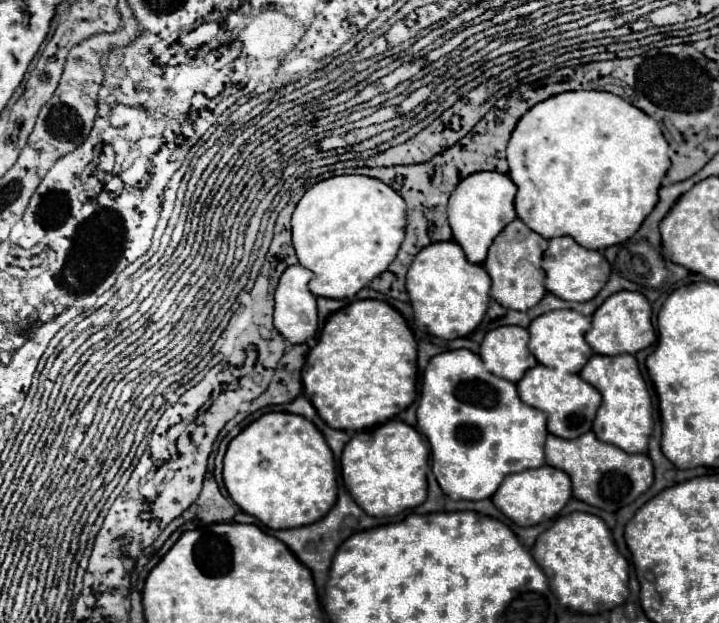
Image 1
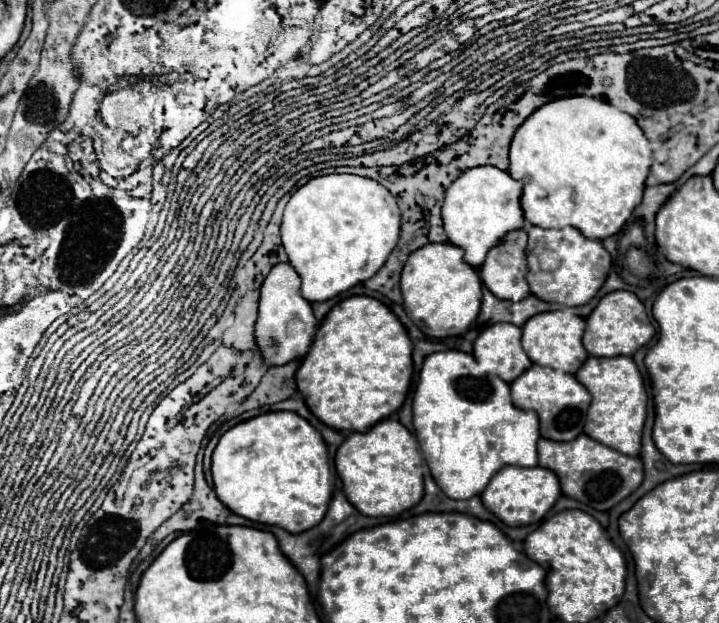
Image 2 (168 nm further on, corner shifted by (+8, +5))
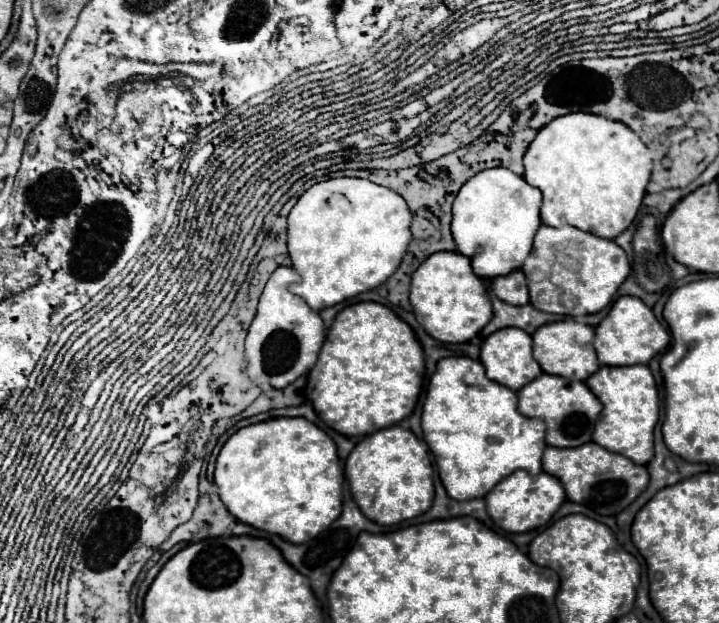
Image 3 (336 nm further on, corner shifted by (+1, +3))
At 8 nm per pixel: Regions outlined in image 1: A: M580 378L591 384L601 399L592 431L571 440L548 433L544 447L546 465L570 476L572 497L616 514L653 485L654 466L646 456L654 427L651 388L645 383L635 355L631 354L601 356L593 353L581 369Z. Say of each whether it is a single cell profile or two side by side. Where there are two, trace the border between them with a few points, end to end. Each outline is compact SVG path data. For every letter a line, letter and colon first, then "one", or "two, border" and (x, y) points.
A: two, border (592, 431), (602, 441), (612, 443), (628, 453), (645, 454)

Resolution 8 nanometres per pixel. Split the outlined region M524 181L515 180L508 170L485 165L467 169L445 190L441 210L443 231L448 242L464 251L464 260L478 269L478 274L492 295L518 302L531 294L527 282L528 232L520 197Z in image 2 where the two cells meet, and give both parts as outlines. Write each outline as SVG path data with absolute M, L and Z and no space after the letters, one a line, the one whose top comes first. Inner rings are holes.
M485 165L467 169L445 190L441 210L443 231L448 242L464 251L464 260L478 269L494 245L500 243L505 233L524 227L520 197L524 181L515 180L508 170Z
M524 224L524 227L505 233L500 243L494 245L487 253L483 265L478 267L478 274L492 295L506 301L518 302L526 299L531 294L529 283L527 282L528 262L526 248L528 248L528 232L530 226Z

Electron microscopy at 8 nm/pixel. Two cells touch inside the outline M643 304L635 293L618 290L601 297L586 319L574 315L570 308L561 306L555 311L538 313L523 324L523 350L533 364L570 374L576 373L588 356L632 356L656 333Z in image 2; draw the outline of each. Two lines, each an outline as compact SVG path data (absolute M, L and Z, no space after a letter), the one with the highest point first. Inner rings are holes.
M626 290L613 291L601 297L599 303L589 317L586 317L586 329L582 337L582 343L588 356L616 357L618 355L632 356L656 333L643 302L635 293Z
M568 307L558 310L544 311L530 317L522 327L522 346L533 364L551 367L563 373L574 374L588 359L588 353L582 343L586 329L586 319L574 315Z

